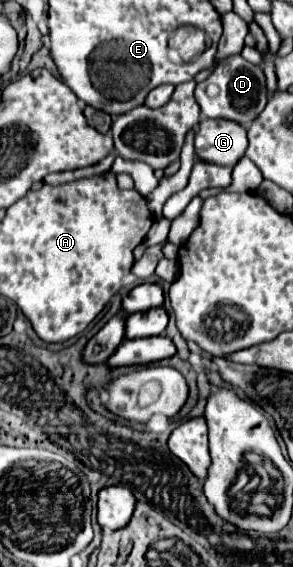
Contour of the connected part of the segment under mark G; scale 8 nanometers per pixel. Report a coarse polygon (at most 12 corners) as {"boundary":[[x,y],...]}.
{"boundary":[[200,120],[194,150],[208,164],[234,166],[248,148],[244,126]]}

